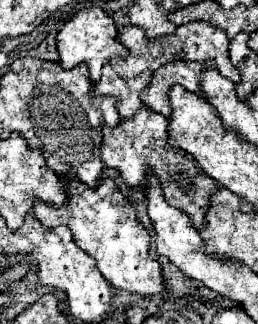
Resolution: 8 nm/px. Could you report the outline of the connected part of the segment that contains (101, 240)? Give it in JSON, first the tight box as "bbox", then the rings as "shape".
{"bbox":[34,180,170,298],"shape":[[[64,180],[66,186],[66,194],[68,194],[68,204],[62,208],[56,206],[48,206],[48,204],[34,204],[34,216],[46,226],[46,228],[56,228],[60,224],[68,226],[72,232],[72,238],[76,242],[78,248],[82,248],[88,256],[92,256],[96,260],[98,270],[102,272],[102,276],[108,280],[108,284],[112,288],[118,290],[126,290],[132,294],[138,294],[142,298],[154,298],[154,296],[166,296],[170,290],[166,288],[164,280],[162,280],[162,268],[160,262],[156,262],[150,256],[150,236],[144,230],[144,226],[136,220],[136,212],[130,206],[130,202],[126,200],[126,196],[122,196],[116,188],[116,184],[112,180],[102,180],[98,184],[98,188],[88,188],[78,180]]]}

